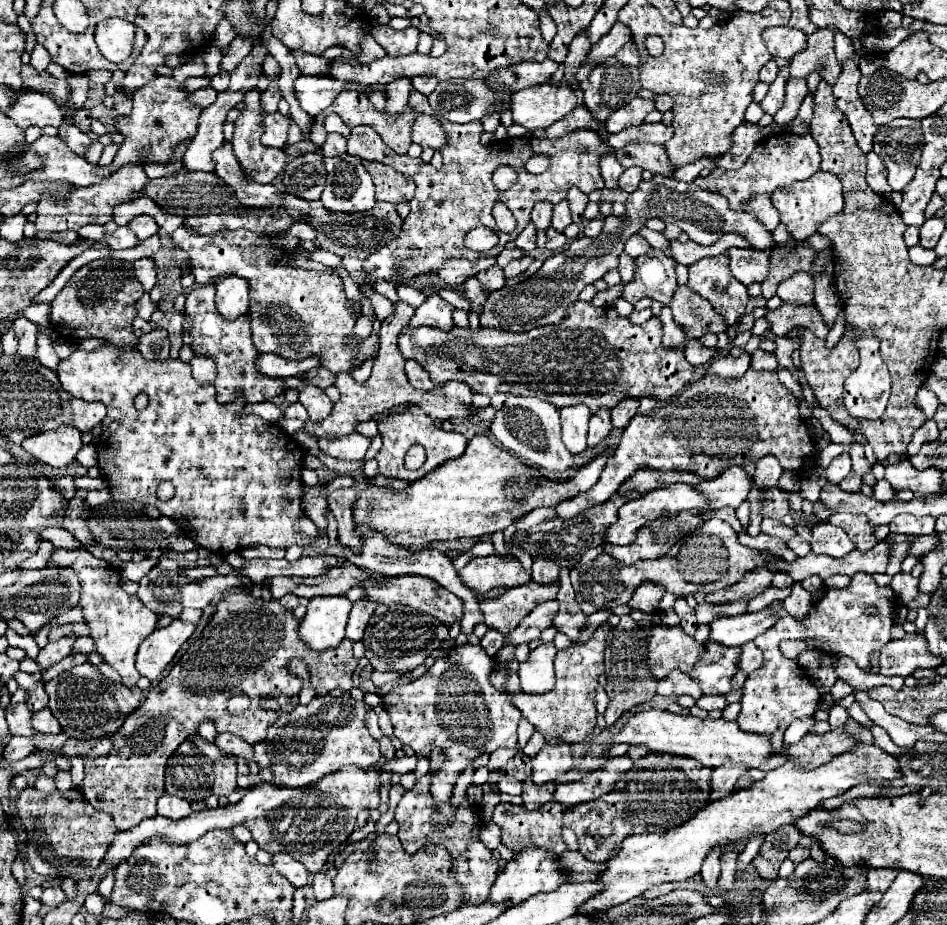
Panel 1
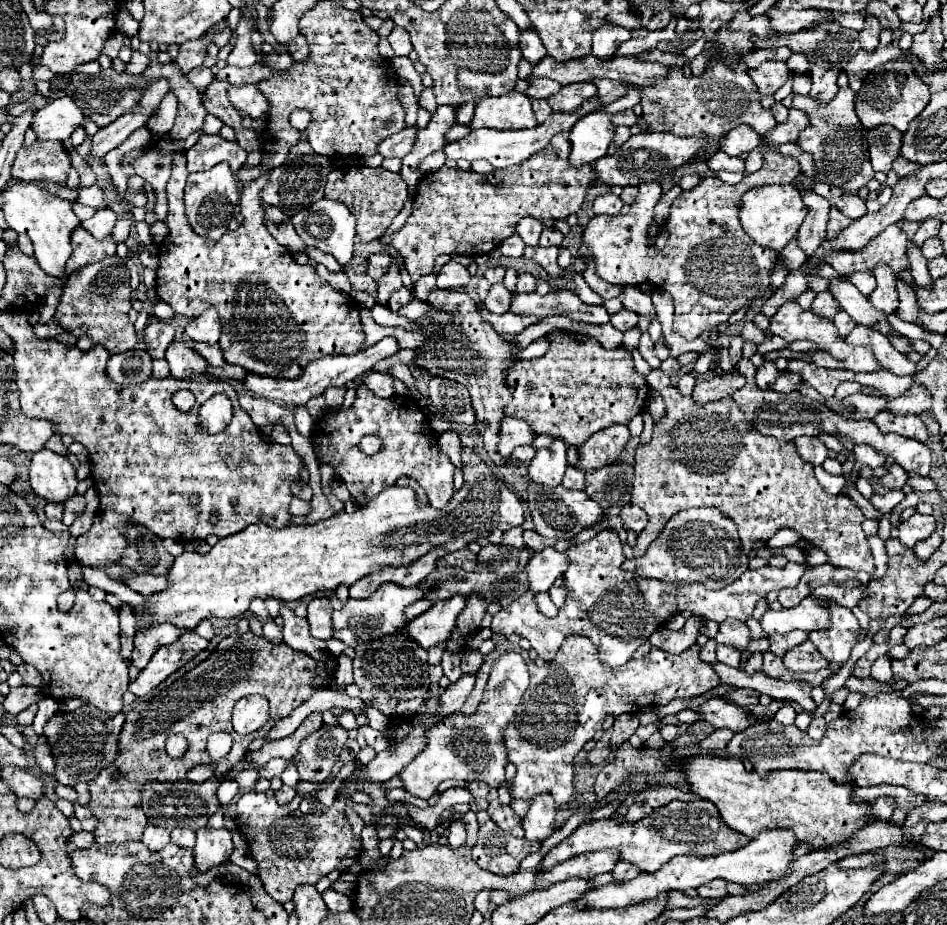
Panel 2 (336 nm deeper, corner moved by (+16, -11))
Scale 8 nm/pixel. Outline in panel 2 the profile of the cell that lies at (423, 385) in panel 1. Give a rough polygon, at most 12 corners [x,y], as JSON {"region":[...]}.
{"region":[[370,371],[362,383],[378,397],[392,397],[392,375]]}

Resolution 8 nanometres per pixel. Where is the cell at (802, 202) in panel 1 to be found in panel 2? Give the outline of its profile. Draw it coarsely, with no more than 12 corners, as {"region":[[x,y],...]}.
{"region":[[796,185],[744,193],[740,223],[756,245],[780,253],[808,207]]}

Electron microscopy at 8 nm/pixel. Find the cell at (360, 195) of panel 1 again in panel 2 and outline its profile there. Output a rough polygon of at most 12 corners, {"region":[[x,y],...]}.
{"region":[[328,197],[292,217],[306,245],[348,263],[356,217]]}

